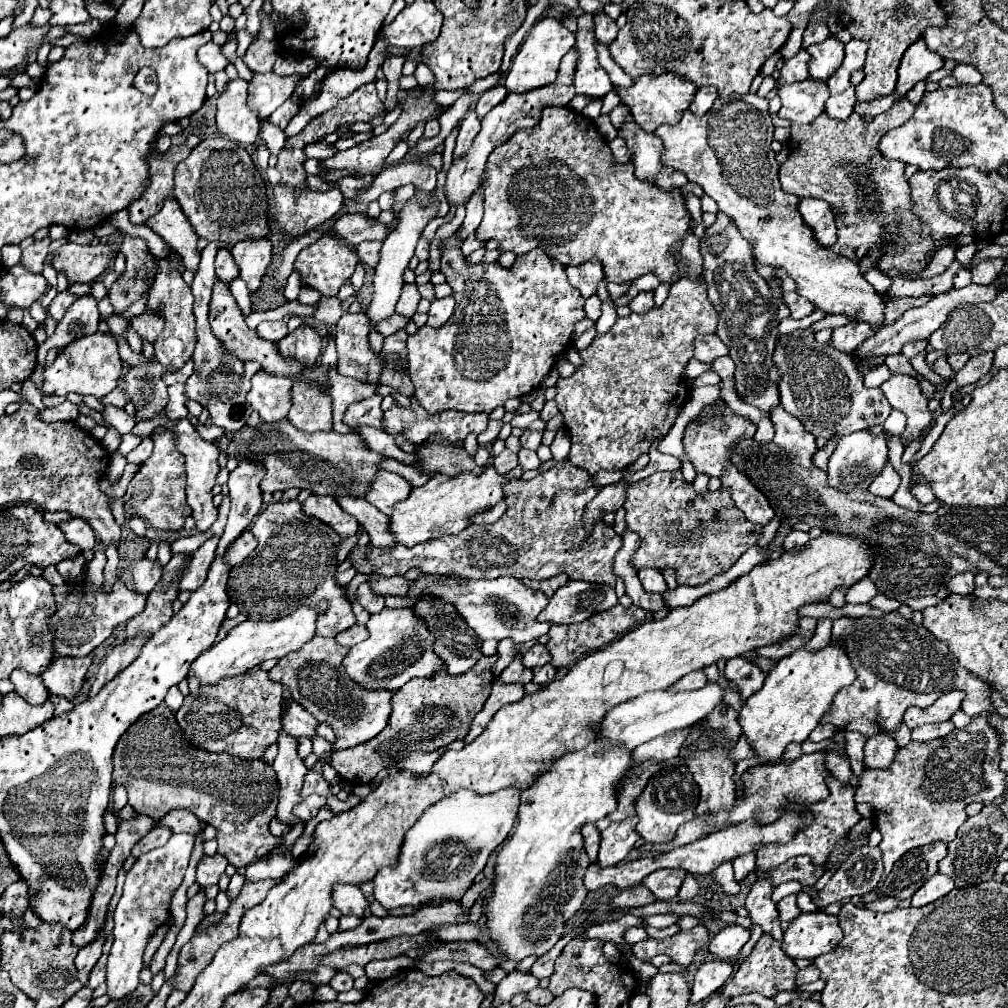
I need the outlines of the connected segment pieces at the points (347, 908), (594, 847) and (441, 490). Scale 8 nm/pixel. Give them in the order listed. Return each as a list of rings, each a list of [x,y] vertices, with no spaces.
[[[334,885],[332,899],[334,899],[334,907],[340,909],[342,915],[364,917],[364,913],[370,907],[370,903],[364,897],[364,893],[360,891],[360,887],[354,887],[354,885]]]
[[[584,825],[582,829],[580,829],[580,833],[582,833],[582,839],[584,839],[584,847],[586,847],[586,855],[588,855],[588,859],[590,859],[590,863],[594,863],[596,861],[596,857],[598,857],[598,845],[600,845],[600,833],[596,831],[596,827],[594,825]]]
[[[494,465],[484,467],[480,475],[466,471],[464,475],[448,477],[448,475],[432,475],[430,481],[422,487],[412,489],[410,497],[406,501],[400,501],[394,507],[394,513],[390,515],[390,529],[396,535],[396,541],[412,547],[416,543],[430,541],[438,535],[458,535],[468,525],[472,525],[470,515],[478,509],[492,507],[500,499],[506,499],[504,485],[512,479],[506,473],[498,473]]]

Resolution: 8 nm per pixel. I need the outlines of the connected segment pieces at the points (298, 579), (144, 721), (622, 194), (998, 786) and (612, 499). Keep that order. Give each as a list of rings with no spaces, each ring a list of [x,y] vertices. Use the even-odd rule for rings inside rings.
[[[298,499],[288,501],[288,503],[270,503],[252,523],[252,533],[256,535],[258,547],[248,555],[248,559],[244,559],[240,565],[234,565],[230,569],[230,577],[228,577],[228,597],[232,603],[238,605],[240,613],[244,613],[248,619],[252,621],[274,621],[274,619],[282,619],[286,615],[290,615],[292,611],[296,611],[298,607],[318,607],[318,603],[326,603],[326,611],[322,611],[322,615],[318,615],[318,623],[316,623],[316,635],[320,637],[334,637],[340,631],[350,629],[356,619],[354,619],[354,611],[350,601],[344,595],[344,587],[336,583],[334,573],[338,569],[338,547],[342,537],[332,531],[326,523],[312,519],[310,515],[306,515],[300,507],[302,503]]]
[[[164,703],[130,725],[114,749],[112,763],[114,785],[124,785],[128,789],[128,803],[134,807],[134,811],[150,815],[152,819],[160,819],[172,809],[186,809],[194,813],[202,823],[208,823],[216,829],[218,853],[224,855],[236,869],[260,861],[280,843],[280,837],[272,837],[268,831],[270,819],[276,815],[278,805],[278,781],[272,767],[262,759],[246,761],[226,753],[206,753],[188,745],[180,735],[174,711],[170,711]]]
[[[546,107],[542,111],[542,117],[540,117],[540,123],[530,127],[530,129],[522,129],[522,131],[514,131],[514,135],[498,145],[492,153],[490,153],[490,159],[486,163],[486,183],[484,183],[484,191],[486,191],[486,199],[484,199],[484,219],[480,223],[480,227],[476,229],[476,239],[480,241],[490,241],[490,239],[498,239],[500,241],[500,249],[502,251],[514,251],[516,255],[522,255],[522,253],[530,253],[532,249],[542,249],[550,259],[554,261],[560,261],[564,267],[568,265],[578,265],[578,263],[586,263],[586,261],[600,261],[602,263],[602,269],[604,269],[604,277],[606,281],[614,281],[614,283],[626,283],[626,281],[634,281],[638,279],[640,275],[644,273],[656,273],[660,277],[662,283],[674,283],[678,277],[676,273],[686,273],[686,277],[692,277],[692,279],[698,279],[702,275],[702,255],[700,255],[700,249],[698,249],[698,239],[694,237],[694,233],[688,233],[688,211],[686,211],[686,203],[684,203],[684,197],[680,191],[664,191],[664,189],[658,189],[650,183],[644,183],[640,179],[636,179],[634,175],[634,165],[630,163],[630,169],[616,169],[612,161],[612,153],[610,153],[610,147],[608,147],[608,141],[600,137],[596,125],[586,119],[582,113],[570,109],[570,107]],[[674,241],[684,241],[680,253],[670,259],[668,257],[668,247],[674,243]],[[676,259],[684,259],[680,265],[676,265]]]
[[[976,715],[972,717],[970,725],[962,729],[954,729],[950,735],[942,739],[934,739],[928,743],[908,743],[904,749],[896,753],[894,763],[888,771],[880,769],[866,769],[860,777],[860,787],[856,789],[856,801],[866,801],[874,805],[876,809],[876,827],[882,833],[882,853],[884,853],[884,873],[878,881],[878,887],[874,893],[878,899],[886,899],[888,895],[882,893],[886,873],[892,871],[892,865],[910,849],[932,843],[934,841],[952,841],[956,837],[956,831],[966,821],[964,807],[972,801],[984,801],[990,803],[992,799],[1000,797],[1006,787],[1006,773],[1000,769],[1000,737],[996,733],[996,727],[990,725],[990,715]]]
[[[620,479],[618,483],[612,483],[612,485],[606,485],[588,503],[586,515],[584,515],[584,523],[586,523],[588,531],[596,521],[602,519],[602,511],[616,511],[618,507],[624,505],[624,501],[626,501],[626,485],[630,485],[626,479]]]

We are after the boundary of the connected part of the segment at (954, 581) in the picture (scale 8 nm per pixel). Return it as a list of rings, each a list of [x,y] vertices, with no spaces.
[[[962,573],[950,579],[948,583],[948,593],[956,593],[956,595],[972,595],[974,593],[974,575],[970,573]]]

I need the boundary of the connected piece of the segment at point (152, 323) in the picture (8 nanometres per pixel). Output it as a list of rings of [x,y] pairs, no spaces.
[[[144,309],[142,315],[130,319],[130,325],[142,339],[146,339],[148,343],[154,343],[154,339],[158,339],[158,335],[162,335],[164,319],[162,319],[162,315]]]

